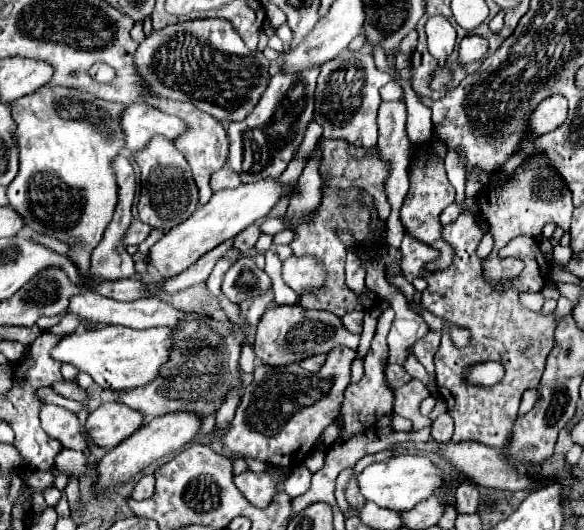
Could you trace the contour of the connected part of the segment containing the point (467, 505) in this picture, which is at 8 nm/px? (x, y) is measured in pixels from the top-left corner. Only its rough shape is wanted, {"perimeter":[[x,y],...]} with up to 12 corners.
{"perimeter":[[463,478],[455,496],[457,510],[477,512],[481,492],[477,484]]}

